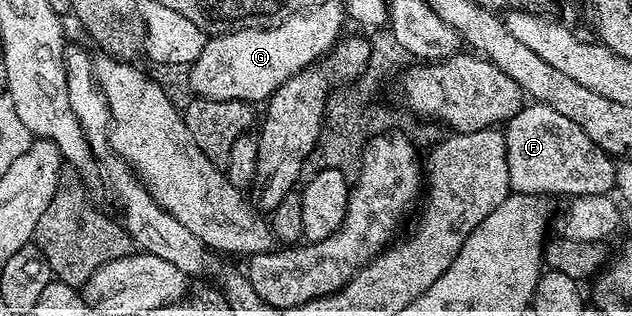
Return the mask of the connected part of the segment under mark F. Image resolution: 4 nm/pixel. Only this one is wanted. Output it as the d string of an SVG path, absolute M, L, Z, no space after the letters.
M529 102L516 116L508 120L503 128L506 141L506 169L508 170L508 185L515 194L535 195L608 195L616 185L616 163L605 153L570 117L562 117L558 109L545 103Z

